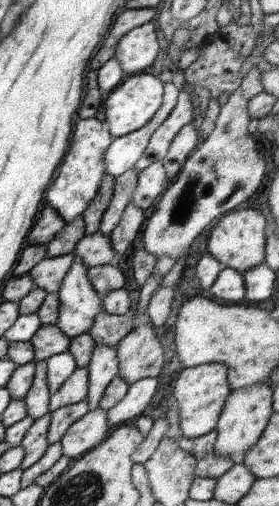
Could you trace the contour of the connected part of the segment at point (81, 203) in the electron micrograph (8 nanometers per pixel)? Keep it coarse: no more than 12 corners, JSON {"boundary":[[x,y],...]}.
{"boundary":[[78,118],[58,176],[44,194],[66,223],[105,176],[114,138],[98,118]]}

